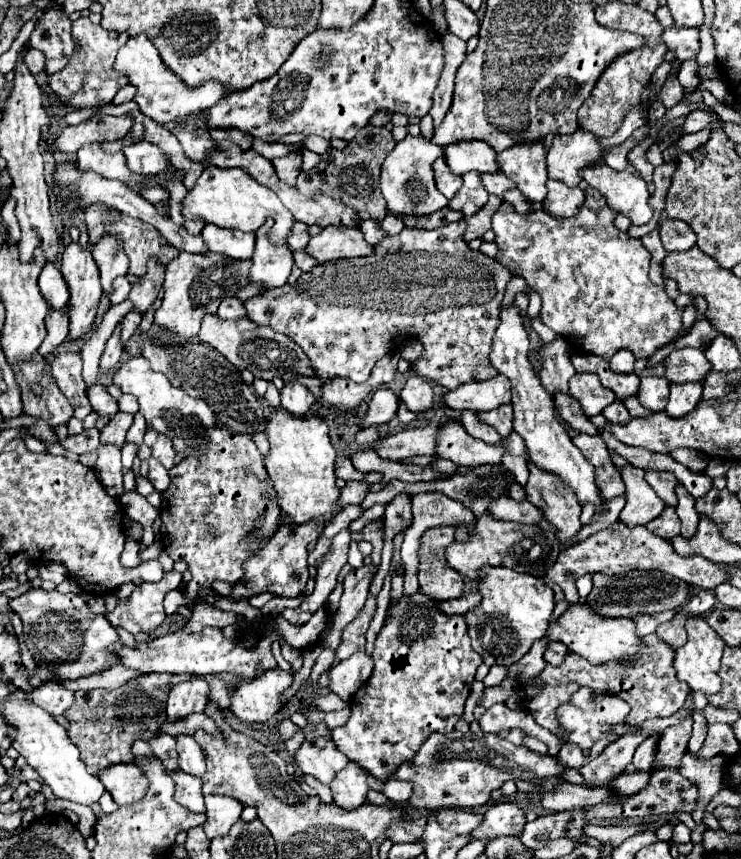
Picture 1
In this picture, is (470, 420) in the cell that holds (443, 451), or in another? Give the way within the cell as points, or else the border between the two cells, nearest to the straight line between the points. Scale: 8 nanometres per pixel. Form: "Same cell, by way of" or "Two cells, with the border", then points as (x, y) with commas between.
Two cells, with the border (460, 421), (470, 436), (486, 441), (486, 444), (497, 444), (501, 442), (502, 438)

